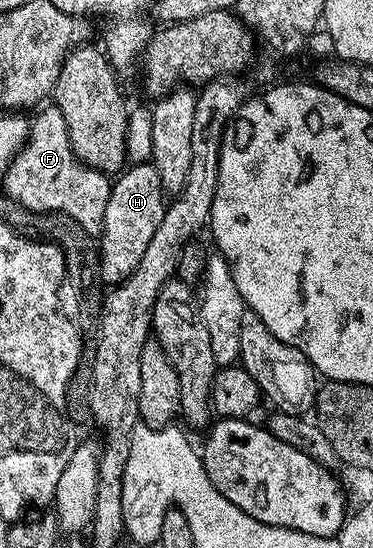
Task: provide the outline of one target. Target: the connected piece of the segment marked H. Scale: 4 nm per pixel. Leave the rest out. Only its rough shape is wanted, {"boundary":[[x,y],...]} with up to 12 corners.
{"boundary":[[153,161],[113,179],[103,283],[136,272],[168,195]]}

